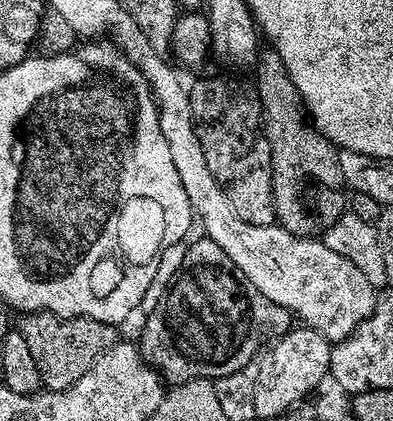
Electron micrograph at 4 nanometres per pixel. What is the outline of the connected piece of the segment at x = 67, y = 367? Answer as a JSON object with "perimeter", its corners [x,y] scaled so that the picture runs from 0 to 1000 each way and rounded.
{"perimeter":[[[64,743],[48,755],[46,789],[76,822],[87,862],[97,862],[97,886],[115,926],[165,924],[209,891],[300,808],[298,774],[272,772],[237,753],[150,753],[135,743]]]}

